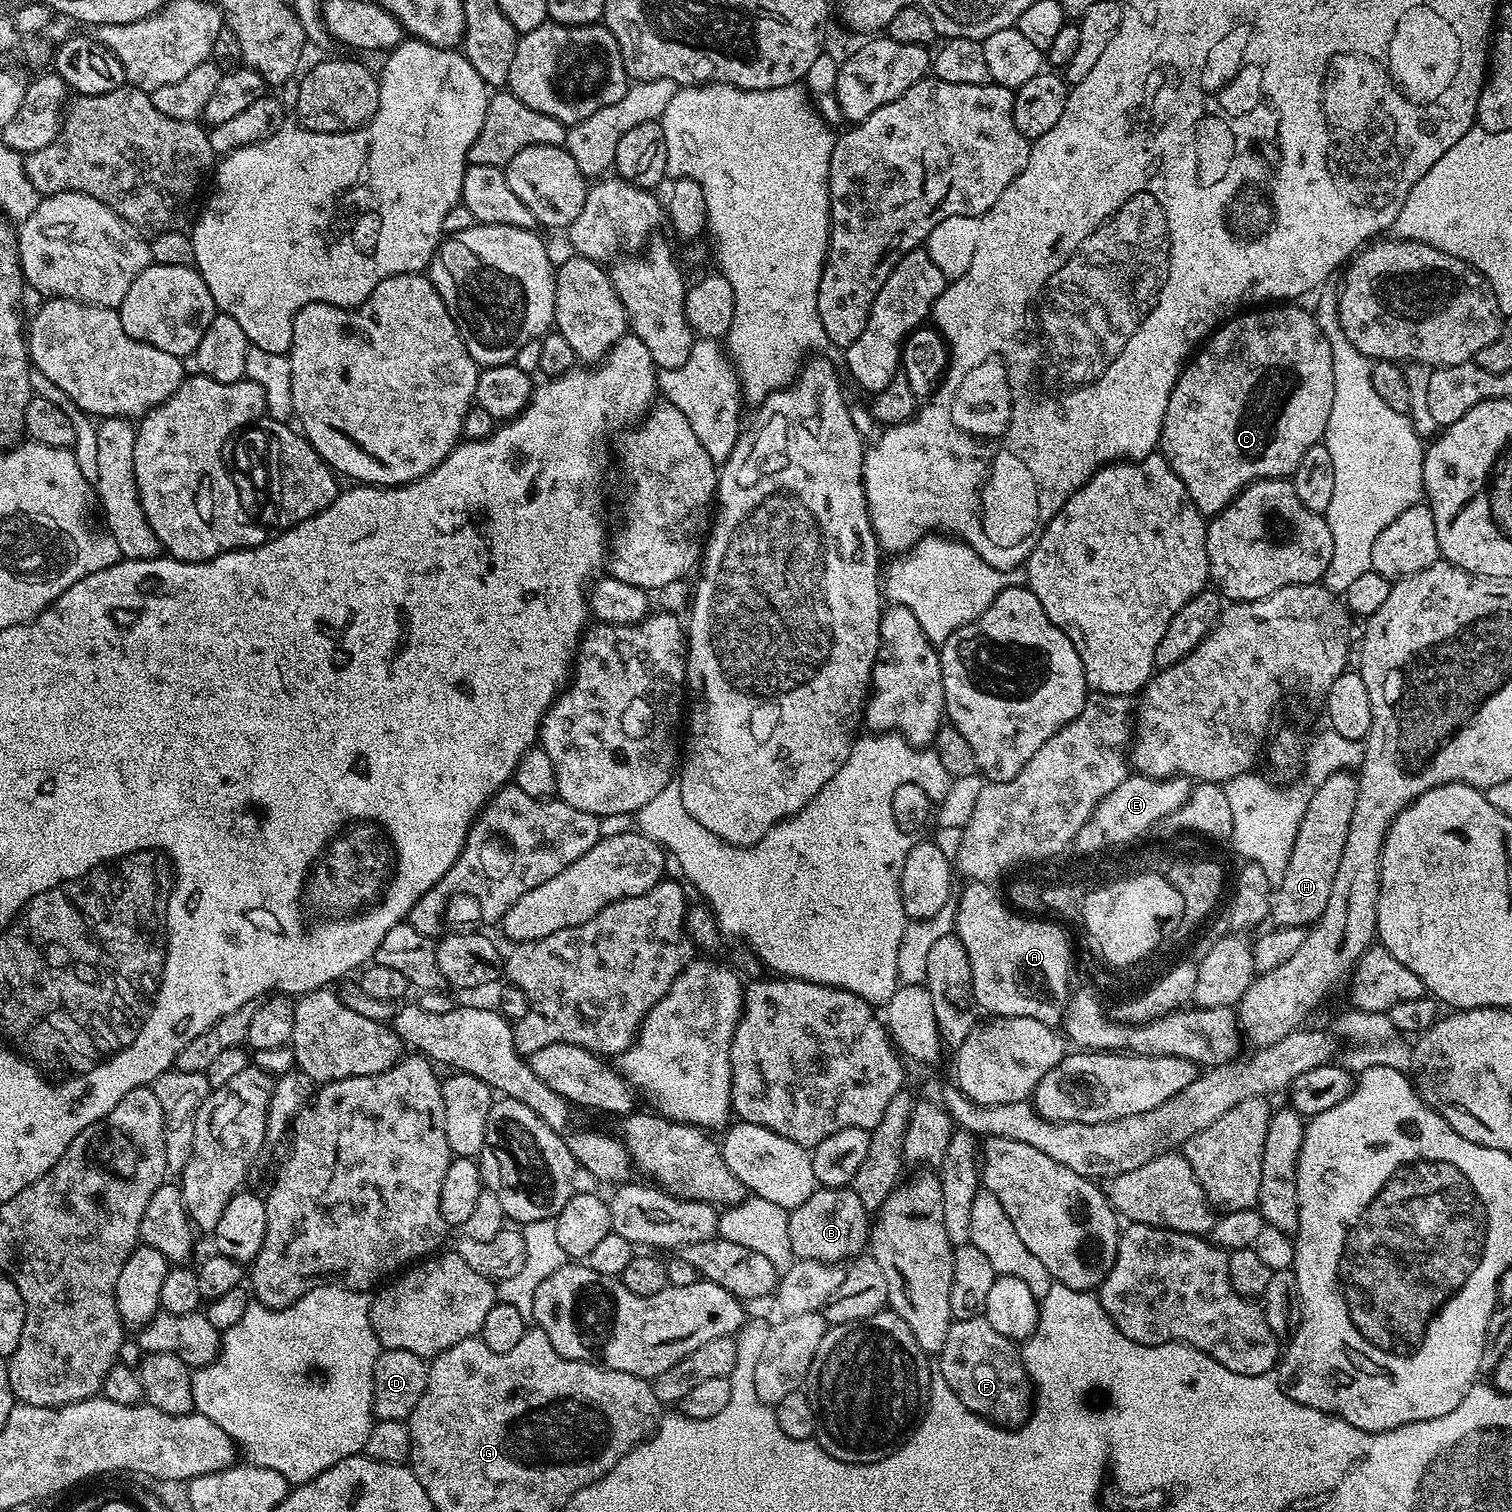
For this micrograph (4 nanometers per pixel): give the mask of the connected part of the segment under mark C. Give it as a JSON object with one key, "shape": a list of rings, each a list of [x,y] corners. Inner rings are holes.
{"shape":[[[1284,302],[1279,306],[1264,306],[1259,310],[1248,310],[1219,325],[1216,331],[1203,341],[1199,351],[1184,365],[1184,371],[1180,373],[1178,382],[1170,394],[1158,448],[1168,459],[1178,478],[1182,478],[1182,486],[1186,486],[1186,494],[1190,494],[1194,506],[1205,518],[1217,516],[1243,488],[1247,488],[1255,480],[1287,477],[1296,469],[1296,464],[1302,462],[1304,450],[1323,441],[1324,431],[1330,422],[1330,410],[1334,406],[1334,358],[1330,354],[1330,342],[1325,338],[1315,315],[1309,309],[1307,312],[1306,309],[1295,308],[1292,304],[1295,303]]]}

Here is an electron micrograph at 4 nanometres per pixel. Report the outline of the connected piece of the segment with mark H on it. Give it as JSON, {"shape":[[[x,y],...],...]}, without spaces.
{"shape":[[[1351,771],[1335,772],[1330,778],[1326,778],[1326,782],[1315,785],[1313,792],[1316,793],[1308,796],[1308,805],[1298,826],[1290,862],[1286,862],[1286,870],[1280,876],[1280,883],[1275,885],[1272,893],[1270,920],[1275,927],[1307,929],[1315,924],[1318,918],[1322,918],[1322,910],[1326,910],[1326,901],[1330,898],[1332,879],[1334,873],[1338,871],[1338,861],[1342,858],[1342,846],[1346,844],[1350,818],[1354,814],[1356,781],[1357,777]]]}

